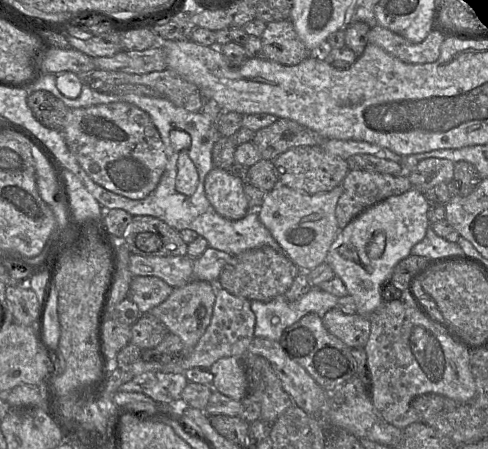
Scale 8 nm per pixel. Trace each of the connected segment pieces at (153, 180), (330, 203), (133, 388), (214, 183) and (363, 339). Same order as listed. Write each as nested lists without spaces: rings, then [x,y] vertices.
[[[131,103],[69,109],[62,134],[69,150],[94,182],[132,200],[144,199],[154,191],[167,165],[165,147],[151,117]]]
[[[342,184],[318,194],[309,194],[284,185],[277,185],[266,192],[257,210],[259,219],[301,271],[311,271],[326,261],[328,251],[340,231],[336,206],[342,192]]]
[[[145,372],[122,384],[118,391],[143,393],[158,403],[188,408],[180,399],[187,384],[184,373]]]
[[[213,167],[205,179],[205,194],[215,211],[229,220],[239,220],[249,212],[244,183],[229,171]]]
[[[332,308],[322,318],[325,328],[350,348],[365,347],[371,332],[369,317],[359,314],[345,314],[338,308]]]

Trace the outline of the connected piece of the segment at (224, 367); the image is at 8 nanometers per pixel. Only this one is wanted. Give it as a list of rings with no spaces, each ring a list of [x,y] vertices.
[[[223,357],[211,367],[213,374],[212,389],[221,394],[241,401],[247,395],[247,378],[242,357]]]

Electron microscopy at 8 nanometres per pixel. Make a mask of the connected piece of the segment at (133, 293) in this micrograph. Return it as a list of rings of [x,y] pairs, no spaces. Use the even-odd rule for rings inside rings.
[[[134,276],[127,297],[144,314],[164,302],[173,290],[174,288],[158,277]]]

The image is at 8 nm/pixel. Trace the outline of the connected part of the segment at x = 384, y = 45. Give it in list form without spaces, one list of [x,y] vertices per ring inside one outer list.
[[[379,25],[371,28],[368,34],[369,43],[411,64],[432,63],[438,60],[444,40],[439,32],[431,30],[420,43],[411,43],[403,36]]]

